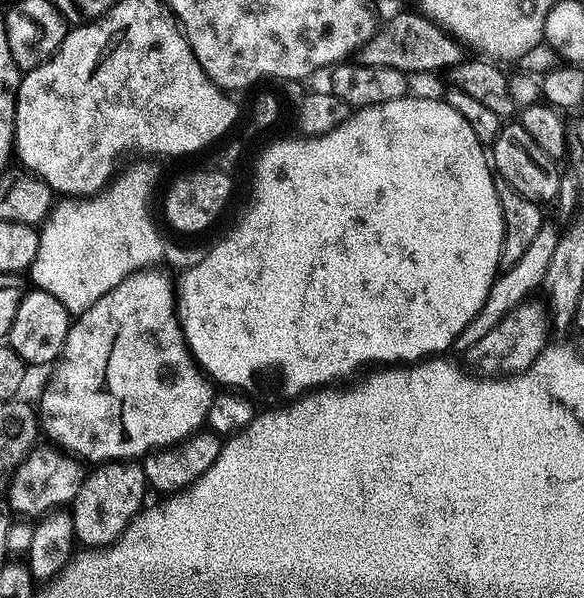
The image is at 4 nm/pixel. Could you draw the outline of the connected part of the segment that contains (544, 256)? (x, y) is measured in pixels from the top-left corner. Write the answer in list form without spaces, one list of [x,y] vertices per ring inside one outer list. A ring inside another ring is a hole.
[[[551,220],[544,221],[541,232],[537,232],[537,236],[534,238],[533,244],[529,244],[525,256],[521,256],[521,260],[517,260],[517,264],[506,267],[496,277],[495,283],[489,288],[489,296],[485,296],[485,304],[481,308],[481,312],[477,312],[477,316],[473,316],[473,320],[469,320],[469,324],[459,333],[459,338],[454,345],[456,351],[465,352],[471,345],[477,344],[511,309],[517,308],[518,305],[530,299],[535,294],[534,290],[538,286],[540,289],[546,283],[549,260],[553,260],[553,252],[557,252],[557,240],[560,233],[560,227],[555,227]]]

